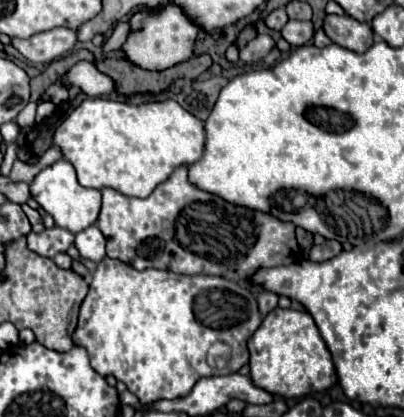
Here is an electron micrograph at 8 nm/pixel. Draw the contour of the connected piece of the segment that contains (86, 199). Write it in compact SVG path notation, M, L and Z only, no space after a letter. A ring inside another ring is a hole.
M59 160L53 166L41 170L33 184L31 184L31 194L37 198L41 208L53 216L55 224L77 234L89 226L93 226L99 218L99 206L101 206L101 192L95 188L83 188L77 182L75 168L67 160Z

